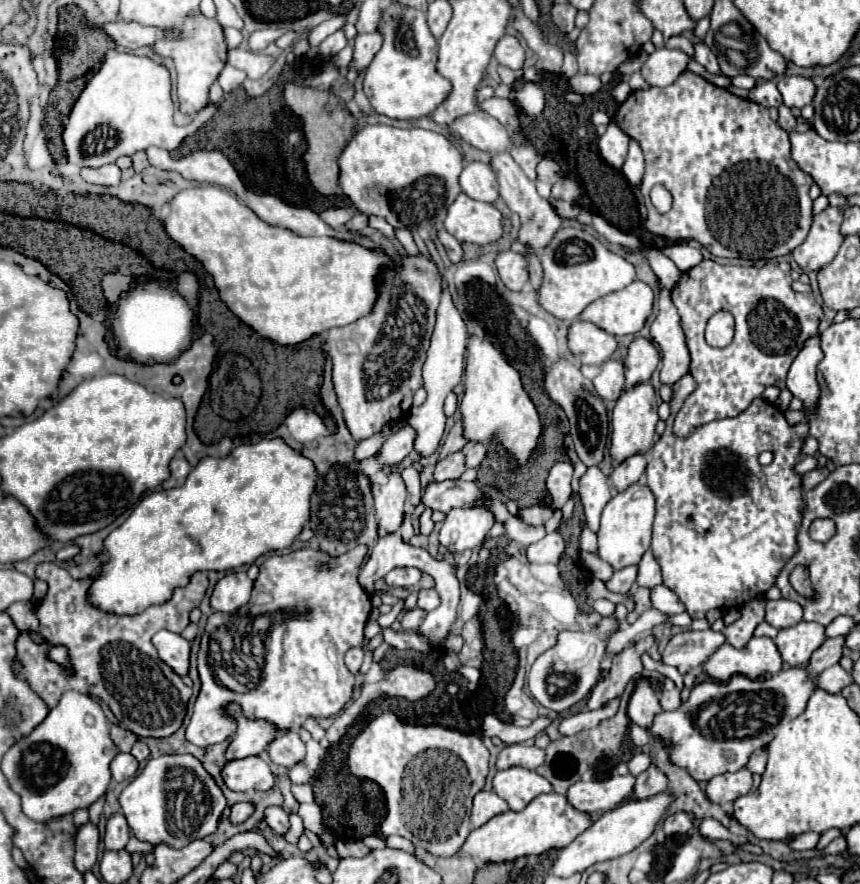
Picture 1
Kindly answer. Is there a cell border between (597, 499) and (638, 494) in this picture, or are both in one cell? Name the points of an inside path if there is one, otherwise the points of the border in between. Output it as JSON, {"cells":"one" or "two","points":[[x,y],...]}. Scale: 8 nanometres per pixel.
{"cells":"two","points":[[597,534],[599,532],[600,527],[601,513],[603,512],[603,509],[607,506],[607,503],[609,503],[609,501],[612,499],[614,493]]}

